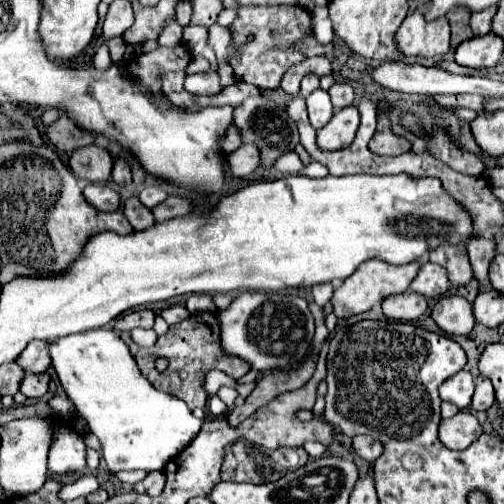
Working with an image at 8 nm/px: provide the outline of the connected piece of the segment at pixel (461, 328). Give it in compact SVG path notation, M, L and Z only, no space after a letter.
M460 295L442 297L432 309L432 319L446 335L468 335L476 323L472 305Z

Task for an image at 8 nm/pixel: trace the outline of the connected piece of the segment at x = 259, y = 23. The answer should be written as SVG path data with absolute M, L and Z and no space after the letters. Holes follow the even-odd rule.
M244 6L240 7L236 21L232 23L232 45L230 45L230 63L238 81L252 83L258 89L276 89L280 87L282 75L298 61L304 59L302 53L294 49L294 43L310 33L312 17L304 9L294 6ZM246 35L254 35L254 41L248 43ZM242 47L242 57L236 57L236 49Z

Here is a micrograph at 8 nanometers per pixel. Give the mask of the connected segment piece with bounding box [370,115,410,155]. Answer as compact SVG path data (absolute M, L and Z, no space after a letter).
M386 115L380 117L376 133L370 141L370 151L376 153L376 155L400 155L400 153L406 153L408 149L410 149L408 141L390 131L388 117Z

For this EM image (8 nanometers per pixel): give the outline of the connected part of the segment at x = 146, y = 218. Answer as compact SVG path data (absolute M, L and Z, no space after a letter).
M136 197L128 199L124 205L124 215L130 221L130 225L134 227L134 231L142 231L154 225L154 215L150 209L146 209Z

